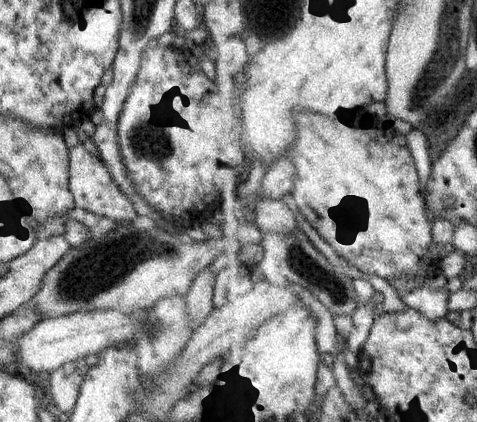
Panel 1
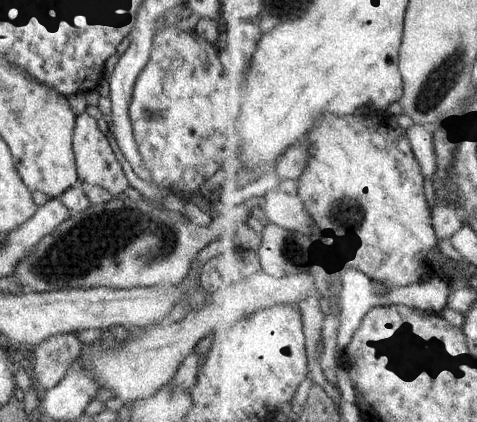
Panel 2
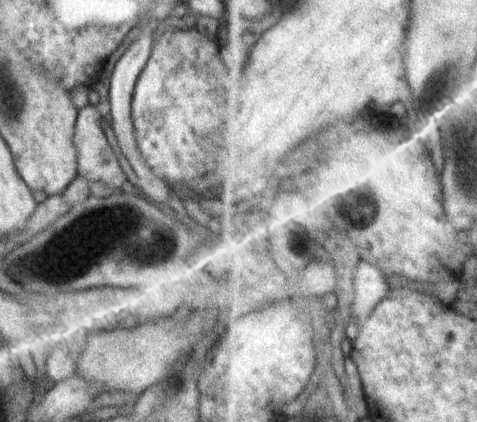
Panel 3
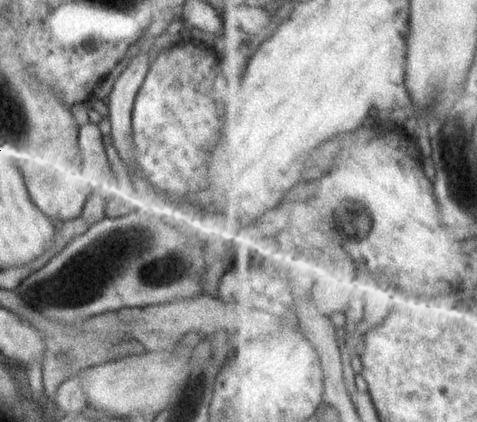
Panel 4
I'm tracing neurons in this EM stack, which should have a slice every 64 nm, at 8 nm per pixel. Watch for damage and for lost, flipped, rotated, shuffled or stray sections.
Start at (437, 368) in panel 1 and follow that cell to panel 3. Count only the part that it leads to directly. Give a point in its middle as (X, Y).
(428, 376)

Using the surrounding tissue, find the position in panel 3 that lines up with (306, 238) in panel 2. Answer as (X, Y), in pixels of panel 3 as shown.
(315, 231)

